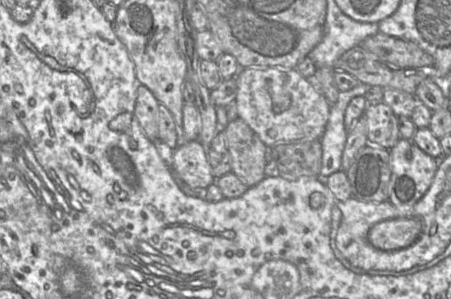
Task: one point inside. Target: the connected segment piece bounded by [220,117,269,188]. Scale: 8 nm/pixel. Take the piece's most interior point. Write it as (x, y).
(248, 154)

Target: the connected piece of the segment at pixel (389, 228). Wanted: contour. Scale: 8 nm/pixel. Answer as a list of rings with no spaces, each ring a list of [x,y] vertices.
[[[416,217],[388,219],[374,224],[367,240],[377,249],[394,251],[412,245],[421,232],[422,222]]]

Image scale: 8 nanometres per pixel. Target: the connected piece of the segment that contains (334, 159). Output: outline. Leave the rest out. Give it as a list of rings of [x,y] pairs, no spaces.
[[[359,83],[348,91],[340,91],[337,101],[331,105],[329,119],[320,138],[322,164],[319,176],[321,179],[327,179],[331,174],[341,170],[342,155],[348,136],[344,125],[345,110],[354,97],[364,96],[371,87]]]

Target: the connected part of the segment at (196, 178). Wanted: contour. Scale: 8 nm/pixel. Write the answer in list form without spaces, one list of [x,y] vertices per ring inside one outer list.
[[[199,140],[181,141],[173,151],[172,172],[177,179],[195,190],[206,190],[214,184],[207,148]]]

